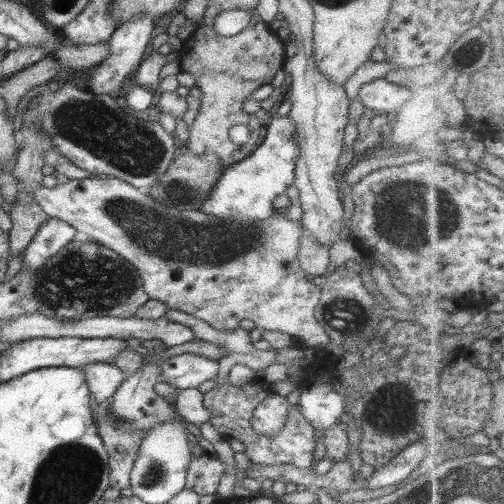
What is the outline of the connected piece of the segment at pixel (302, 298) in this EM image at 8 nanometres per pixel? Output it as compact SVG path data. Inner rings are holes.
M88 176L83 179L67 179L61 180L55 186L49 188L42 184L35 186L35 190L31 192L32 199L37 203L37 206L42 208L42 211L51 218L57 218L64 223L70 224L76 231L83 232L93 238L95 243L113 250L121 258L124 258L135 267L137 274L141 277L142 287L145 294L155 301L162 303L167 308L178 309L180 312L192 315L198 320L203 320L208 326L211 326L218 332L232 332L238 328L239 322L244 318L250 320L259 330L267 330L271 332L279 332L287 334L292 337L298 337L302 342L304 348L315 347L321 348L326 346L330 341L326 333L317 324L313 317L315 306L318 304L320 297L319 283L313 283L305 279L305 273L301 270L297 260L297 251L299 251L299 239L303 234L303 228L300 222L293 222L287 220L283 215L283 211L274 212L269 218L265 220L247 220L247 218L217 218L217 216L209 216L201 210L187 210L179 206L163 206L159 202L155 202L147 192L137 190L134 186L127 184L127 182L119 180L115 177L107 176Z

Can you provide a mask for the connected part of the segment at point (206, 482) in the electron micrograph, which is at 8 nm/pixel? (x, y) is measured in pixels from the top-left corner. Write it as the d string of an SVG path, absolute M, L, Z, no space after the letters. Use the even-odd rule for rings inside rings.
M206 454L190 456L184 488L193 490L197 495L215 495L225 464L218 458L209 458Z

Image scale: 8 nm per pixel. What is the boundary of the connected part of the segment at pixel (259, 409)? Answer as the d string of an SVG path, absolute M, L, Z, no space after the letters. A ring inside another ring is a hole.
M274 394L265 397L253 409L250 418L253 431L259 435L277 433L285 425L290 408L285 397Z

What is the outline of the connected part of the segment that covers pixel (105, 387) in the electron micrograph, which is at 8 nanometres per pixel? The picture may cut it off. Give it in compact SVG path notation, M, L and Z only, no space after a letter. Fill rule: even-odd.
M87 363L81 367L91 401L106 404L107 398L123 383L125 374L111 363Z

